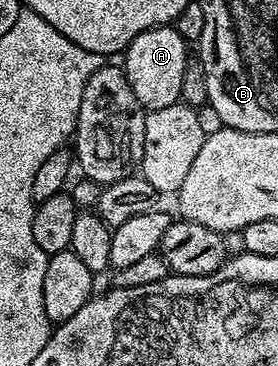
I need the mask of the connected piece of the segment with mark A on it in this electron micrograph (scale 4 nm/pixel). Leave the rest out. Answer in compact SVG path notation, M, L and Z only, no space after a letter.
M172 25L148 29L128 44L124 52L124 70L128 85L132 85L132 93L136 93L136 101L140 101L143 111L167 108L181 100L180 84L184 82L184 69L188 58L186 51L187 43Z

